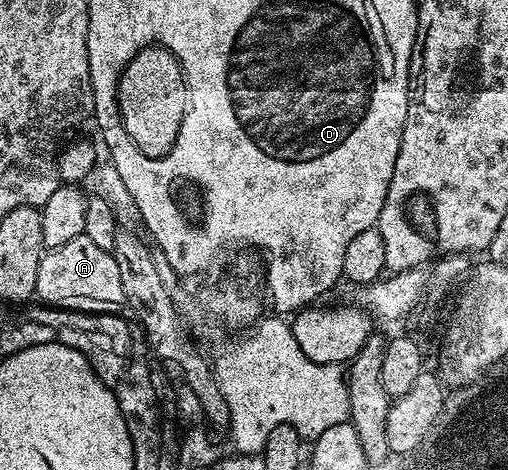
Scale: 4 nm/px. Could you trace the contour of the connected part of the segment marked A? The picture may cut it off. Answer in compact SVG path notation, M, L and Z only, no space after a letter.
M77 236L72 238L72 242L64 242L64 246L43 251L40 270L36 270L36 290L34 296L46 306L70 306L73 300L91 300L94 306L110 306L106 304L126 304L124 285L120 279L120 266L116 266L116 258L113 252L100 250L100 246L95 246L92 238L87 236Z

